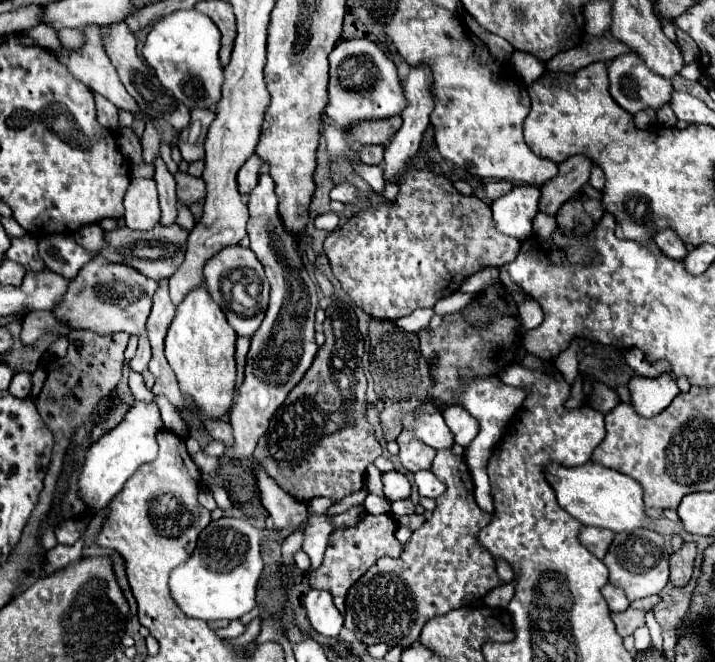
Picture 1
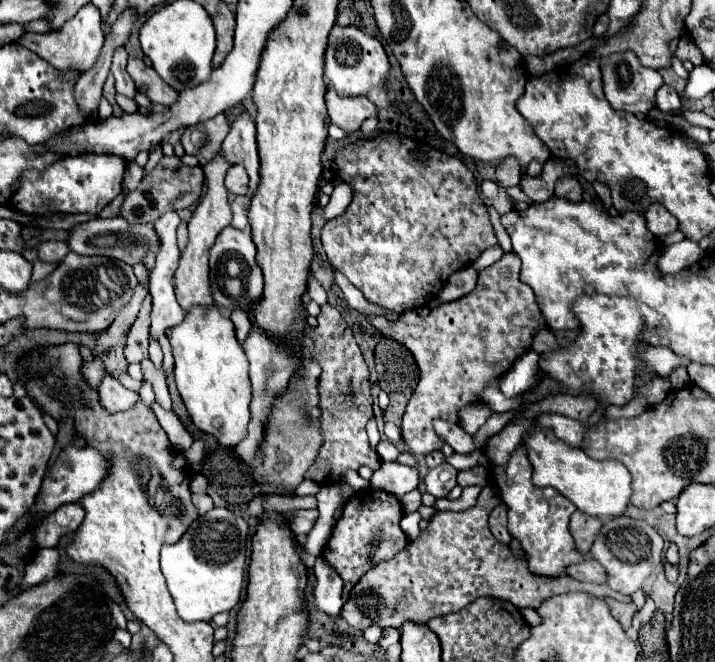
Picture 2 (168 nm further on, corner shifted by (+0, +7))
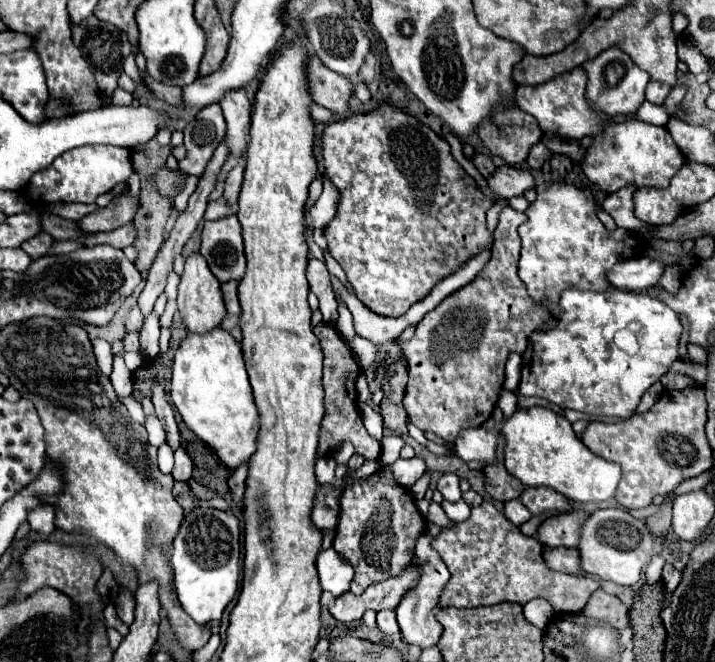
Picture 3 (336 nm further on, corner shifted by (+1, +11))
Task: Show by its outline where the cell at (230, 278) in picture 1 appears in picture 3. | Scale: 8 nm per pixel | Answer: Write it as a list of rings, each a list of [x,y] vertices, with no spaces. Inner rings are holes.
[[[226,216],[204,222],[200,254],[206,258],[212,274],[220,280],[240,280],[246,270],[242,232],[238,218]]]

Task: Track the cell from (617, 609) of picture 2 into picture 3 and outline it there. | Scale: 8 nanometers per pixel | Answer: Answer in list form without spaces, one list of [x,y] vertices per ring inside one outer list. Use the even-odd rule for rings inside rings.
[[[604,590],[594,592],[586,602],[586,606],[582,608],[582,612],[590,618],[612,624],[618,630],[628,626],[628,608],[616,596],[606,594]]]

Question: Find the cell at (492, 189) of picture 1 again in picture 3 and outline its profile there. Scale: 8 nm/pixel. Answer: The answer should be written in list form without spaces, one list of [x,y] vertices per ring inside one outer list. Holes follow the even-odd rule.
[[[506,108],[506,112],[496,112],[496,116],[484,120],[484,124],[478,126],[478,136],[492,154],[516,166],[522,164],[530,148],[542,140],[542,130],[534,116],[520,108]]]

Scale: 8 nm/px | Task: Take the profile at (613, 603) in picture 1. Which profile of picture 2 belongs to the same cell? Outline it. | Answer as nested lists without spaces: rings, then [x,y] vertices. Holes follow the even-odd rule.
[[[587,560],[583,564],[573,564],[567,568],[567,574],[579,582],[593,582],[593,584],[607,584],[607,572],[597,560]]]

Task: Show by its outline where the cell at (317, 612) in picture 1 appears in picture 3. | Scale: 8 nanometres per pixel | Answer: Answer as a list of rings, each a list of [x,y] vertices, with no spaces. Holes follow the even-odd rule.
[[[334,548],[322,550],[316,560],[322,590],[330,592],[332,596],[340,596],[350,590],[350,580],[354,578],[354,568],[350,568],[348,560],[342,560]]]

